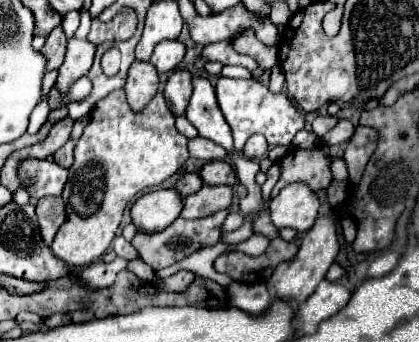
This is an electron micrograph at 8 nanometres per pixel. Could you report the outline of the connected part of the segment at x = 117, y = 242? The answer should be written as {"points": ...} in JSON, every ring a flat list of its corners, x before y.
{"points":[[117,235,117,237,113,239,113,251,117,253,117,257,129,259,129,261,137,257,137,253,135,253,135,247,133,247,129,241,125,241,125,237,123,237,123,235]]}

